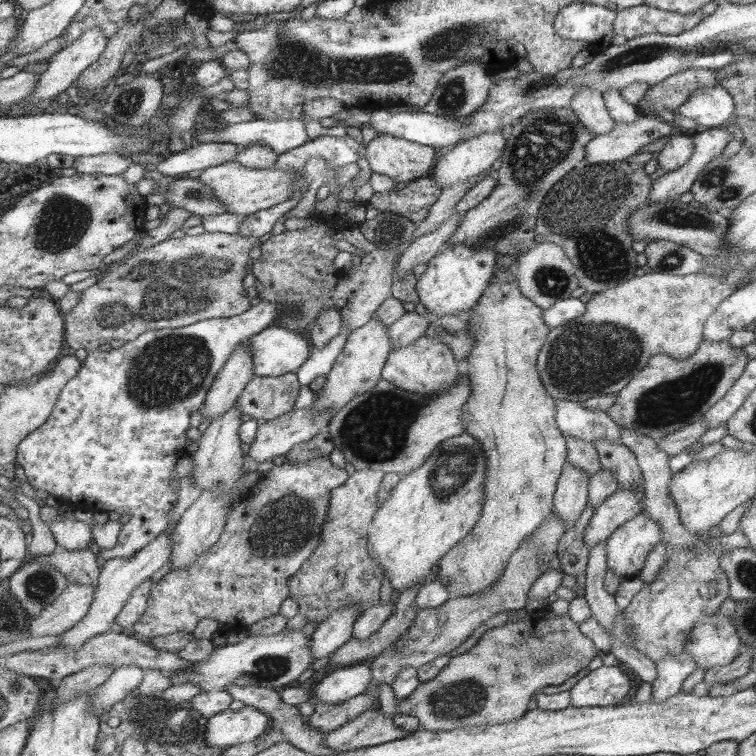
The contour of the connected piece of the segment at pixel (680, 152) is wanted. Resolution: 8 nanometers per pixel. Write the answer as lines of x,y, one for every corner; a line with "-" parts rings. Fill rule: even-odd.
683,131
669,136
668,142
660,149
656,159
665,172
670,172
688,162
694,150
691,133

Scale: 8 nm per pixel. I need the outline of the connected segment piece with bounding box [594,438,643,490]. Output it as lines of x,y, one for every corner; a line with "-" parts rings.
599,438
594,446
603,468
613,472
619,488
643,488
643,474
635,454
624,444

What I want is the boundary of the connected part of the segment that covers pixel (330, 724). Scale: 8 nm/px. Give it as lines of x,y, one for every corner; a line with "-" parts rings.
362,693
338,704
315,704
314,713
307,717
307,723
326,734
358,718
364,711
376,708
380,708
378,698

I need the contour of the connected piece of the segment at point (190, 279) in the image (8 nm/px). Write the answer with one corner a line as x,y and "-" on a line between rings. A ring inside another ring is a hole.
204,232
200,236
185,235
141,249
82,292
78,305
66,315
68,346
75,351
94,351
111,340
136,341
150,330
173,329
212,318
232,318
247,313
252,302
242,286
242,276
246,276
244,264
250,260
248,252
256,242
258,237
252,235

